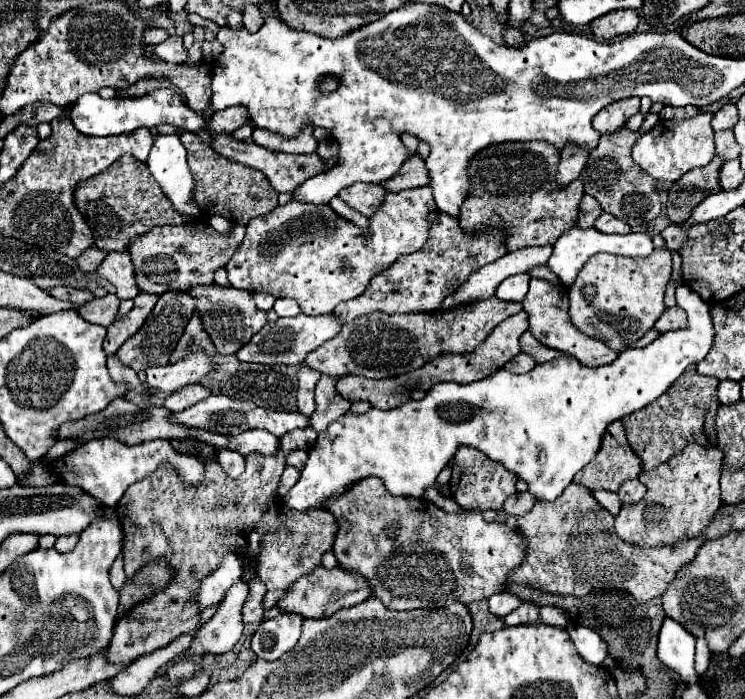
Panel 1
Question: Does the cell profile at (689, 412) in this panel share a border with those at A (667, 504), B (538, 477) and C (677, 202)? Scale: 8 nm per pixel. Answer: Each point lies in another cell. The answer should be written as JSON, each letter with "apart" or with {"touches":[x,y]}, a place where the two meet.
{"A":{"touches":[677,452]},"B":{"touches":[660,395]},"C":"apart"}

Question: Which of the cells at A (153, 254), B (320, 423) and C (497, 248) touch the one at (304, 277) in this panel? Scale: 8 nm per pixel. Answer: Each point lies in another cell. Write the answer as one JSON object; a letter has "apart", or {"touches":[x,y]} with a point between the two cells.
{"A":{"touches":[237,248]},"B":"apart","C":{"touches":[390,265]}}

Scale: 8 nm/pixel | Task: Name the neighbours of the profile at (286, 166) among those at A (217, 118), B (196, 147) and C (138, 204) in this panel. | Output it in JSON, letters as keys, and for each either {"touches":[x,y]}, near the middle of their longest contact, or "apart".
{"A":{"touches":[221,133]},"B":{"touches":[246,166]},"C":"apart"}

